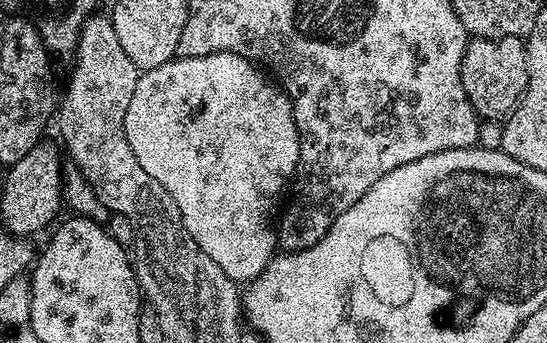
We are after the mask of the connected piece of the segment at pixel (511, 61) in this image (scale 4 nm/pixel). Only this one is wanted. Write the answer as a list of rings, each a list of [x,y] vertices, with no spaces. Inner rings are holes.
[[[518,36],[497,40],[469,39],[462,58],[462,86],[477,116],[503,121],[512,115],[528,81],[528,49]]]

